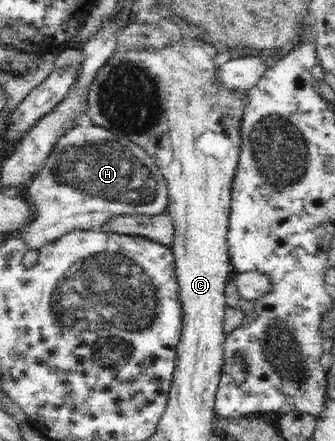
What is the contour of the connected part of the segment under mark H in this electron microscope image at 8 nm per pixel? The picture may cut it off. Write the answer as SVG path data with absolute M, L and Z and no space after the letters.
M94 123L73 126L63 134L52 147L42 168L27 188L27 203L34 208L33 221L18 233L27 249L38 250L42 245L51 244L71 232L103 228L117 216L156 216L168 207L168 184L153 157L123 135L111 133Z

